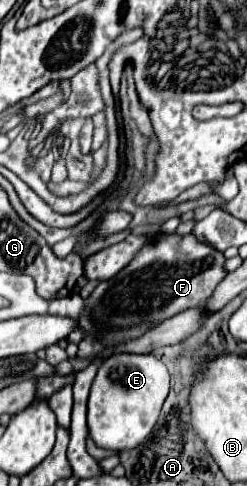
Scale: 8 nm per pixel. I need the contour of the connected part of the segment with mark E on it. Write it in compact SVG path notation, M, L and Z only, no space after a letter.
M153 354L111 356L99 364L87 404L89 436L99 448L123 452L137 448L153 430L169 394L169 372Z

